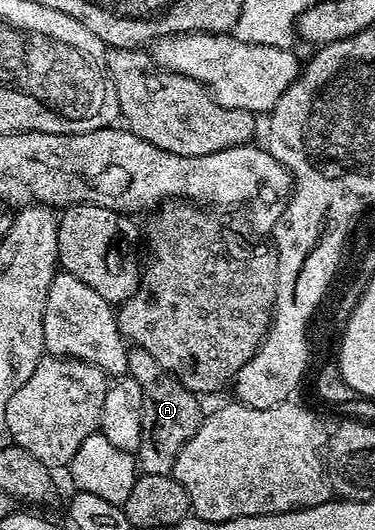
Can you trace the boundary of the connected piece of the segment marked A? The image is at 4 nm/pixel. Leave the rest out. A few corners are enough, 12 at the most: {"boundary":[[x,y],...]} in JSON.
{"boundary":[[149,351],[127,373],[143,389],[138,468],[171,473],[205,409]]}

